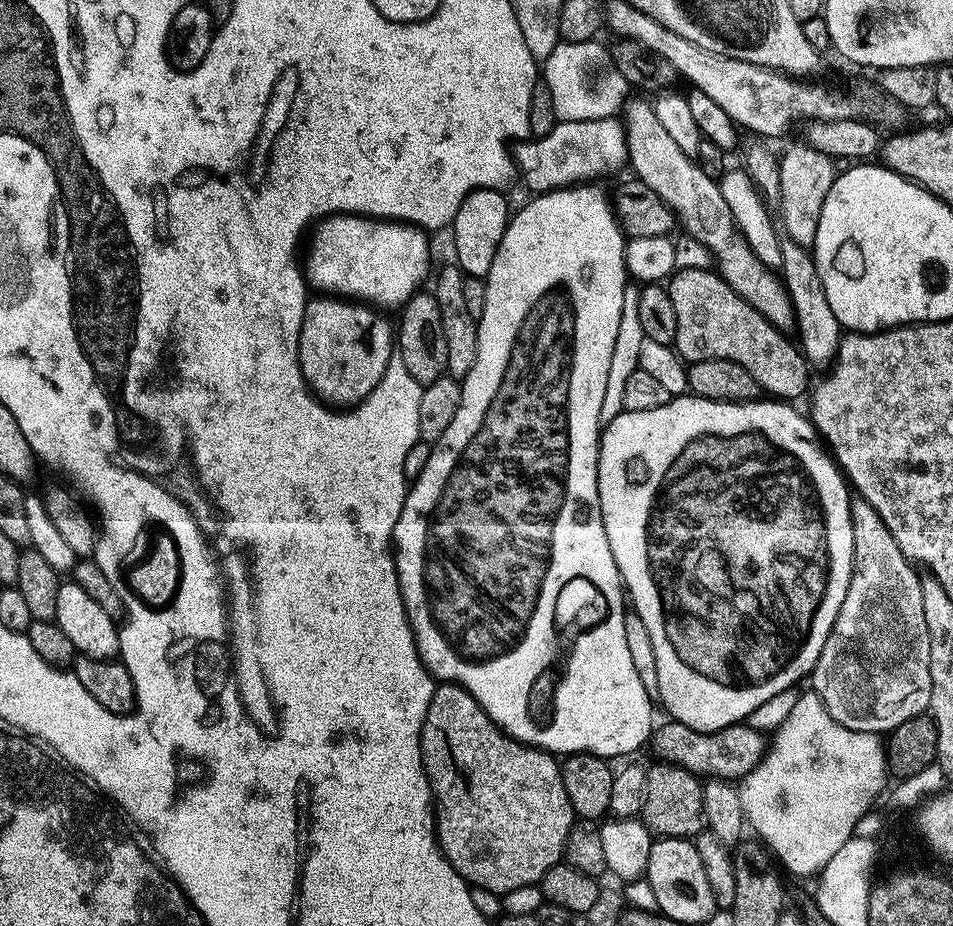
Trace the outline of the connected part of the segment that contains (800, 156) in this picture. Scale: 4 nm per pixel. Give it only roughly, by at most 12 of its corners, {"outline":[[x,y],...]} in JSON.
{"outline":[[807,142],[779,157],[783,235],[815,249],[837,161]]}

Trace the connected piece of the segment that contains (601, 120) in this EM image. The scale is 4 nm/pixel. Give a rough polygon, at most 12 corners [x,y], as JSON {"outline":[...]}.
{"outline":[[621,119],[557,123],[514,152],[533,195],[629,165]]}

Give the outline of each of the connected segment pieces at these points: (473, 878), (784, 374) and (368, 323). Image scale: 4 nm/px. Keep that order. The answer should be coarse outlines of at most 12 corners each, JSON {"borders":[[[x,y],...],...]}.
{"borders":[[[437,687],[420,745],[436,834],[473,889],[562,863],[561,761]],[[719,273],[667,289],[685,363],[740,364],[781,401],[804,392],[803,352]],[[309,299],[300,365],[325,405],[374,394],[394,324],[363,302]]]}

